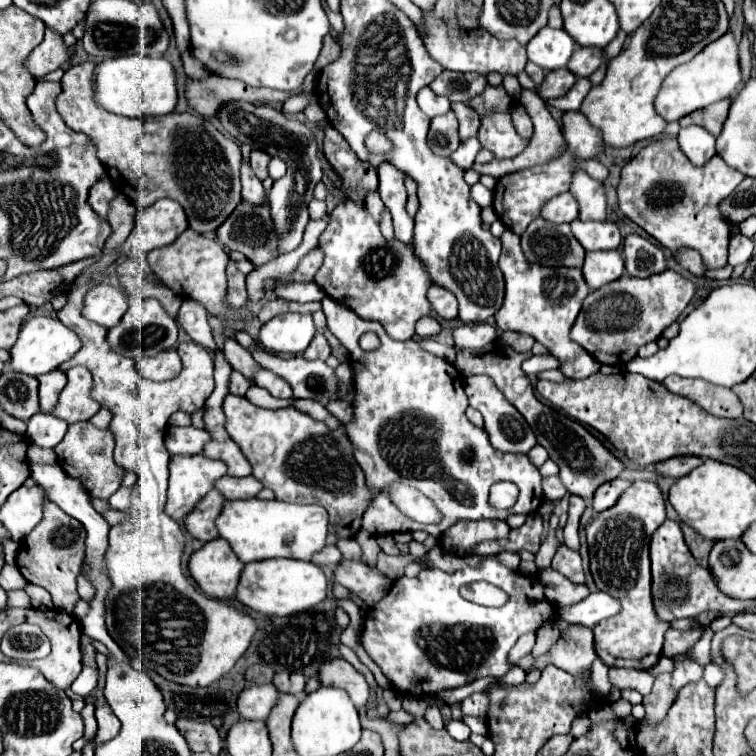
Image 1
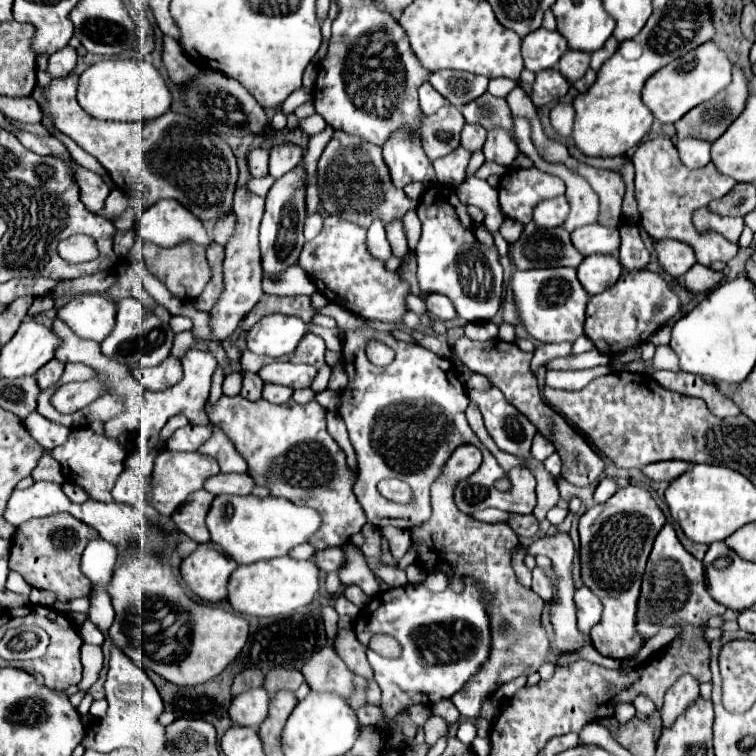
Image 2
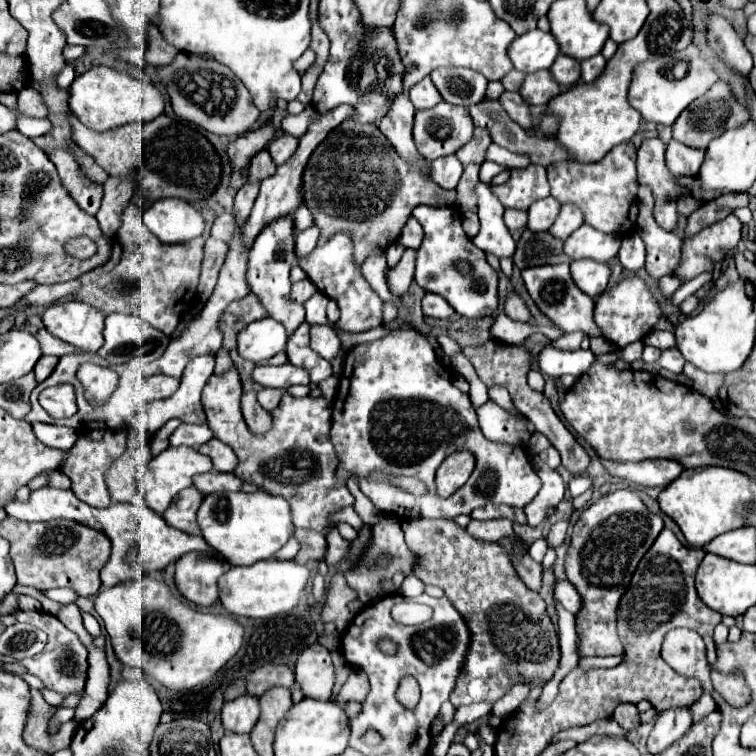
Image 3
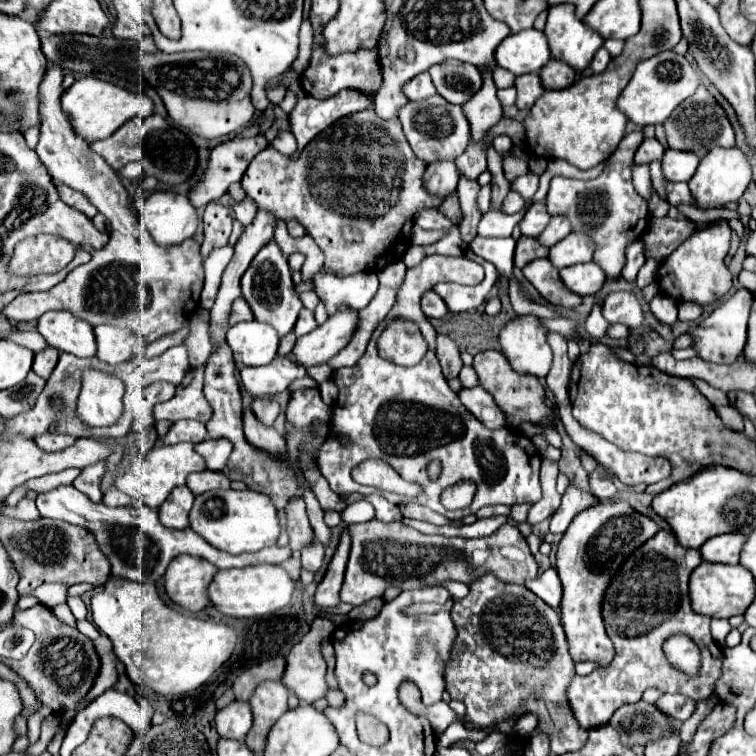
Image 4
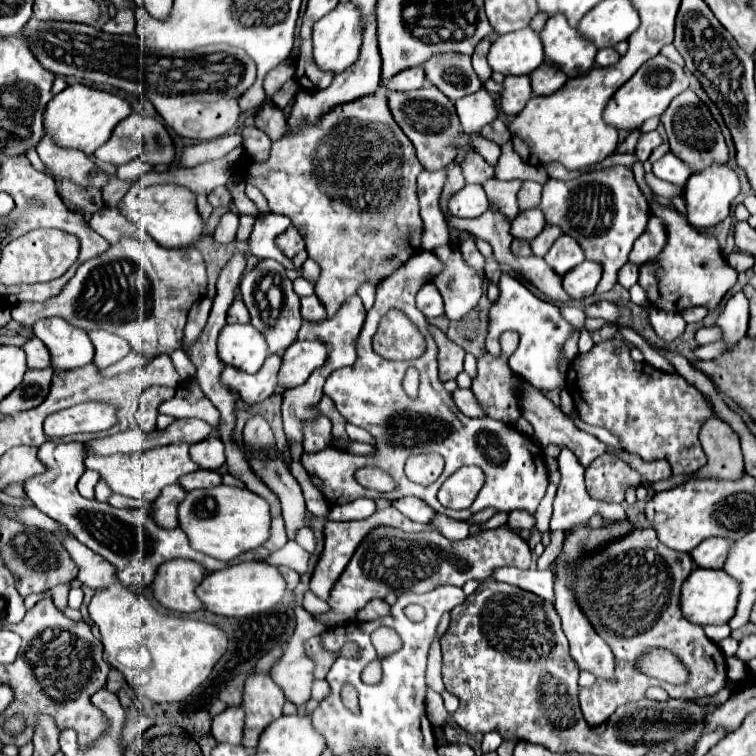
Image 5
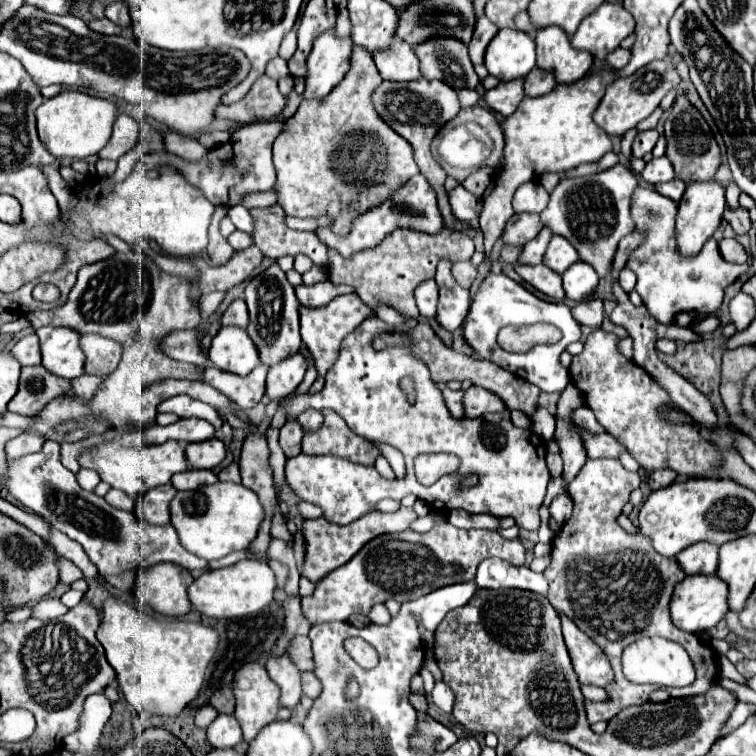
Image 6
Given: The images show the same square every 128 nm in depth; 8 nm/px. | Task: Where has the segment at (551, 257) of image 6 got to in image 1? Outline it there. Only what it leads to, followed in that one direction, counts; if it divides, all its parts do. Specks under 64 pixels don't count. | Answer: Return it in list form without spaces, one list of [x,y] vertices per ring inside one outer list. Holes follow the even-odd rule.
[[[574,220],[570,224],[576,240],[590,250],[614,250],[622,244],[620,230],[614,222],[580,222]]]

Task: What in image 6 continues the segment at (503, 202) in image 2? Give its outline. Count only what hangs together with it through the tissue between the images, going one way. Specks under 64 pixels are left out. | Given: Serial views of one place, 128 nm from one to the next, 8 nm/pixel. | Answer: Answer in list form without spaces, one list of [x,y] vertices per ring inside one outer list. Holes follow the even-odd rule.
[[[538,180],[522,184],[514,196],[514,212],[518,212],[518,214],[520,212],[540,214],[546,208],[548,198],[550,198],[550,194],[544,190],[544,186]],[[458,186],[458,188],[450,190],[450,206],[452,206],[454,214],[458,216],[458,220],[474,220],[480,216],[482,198],[474,196],[464,186]]]

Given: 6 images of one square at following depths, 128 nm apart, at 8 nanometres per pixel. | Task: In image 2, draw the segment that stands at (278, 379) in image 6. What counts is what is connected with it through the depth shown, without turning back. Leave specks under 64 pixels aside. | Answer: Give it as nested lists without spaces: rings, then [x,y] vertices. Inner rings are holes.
[[[326,216],[322,232],[304,244],[298,264],[306,270],[318,292],[330,302],[340,304],[362,318],[376,318],[396,324],[402,322],[408,286],[396,272],[384,270],[384,264],[366,252],[366,228],[336,216]]]

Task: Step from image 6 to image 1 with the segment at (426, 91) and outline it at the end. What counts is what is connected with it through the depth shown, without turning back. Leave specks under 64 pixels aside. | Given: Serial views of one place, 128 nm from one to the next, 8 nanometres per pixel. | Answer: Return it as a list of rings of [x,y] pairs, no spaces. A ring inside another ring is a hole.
[[[454,112],[432,118],[430,132],[428,132],[428,146],[436,156],[448,158],[460,144],[458,138],[458,120]]]

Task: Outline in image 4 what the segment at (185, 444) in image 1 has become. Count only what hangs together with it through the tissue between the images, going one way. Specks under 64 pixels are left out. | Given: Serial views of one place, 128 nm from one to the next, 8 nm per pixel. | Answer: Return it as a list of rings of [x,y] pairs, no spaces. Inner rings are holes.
[[[180,420],[170,426],[170,430],[160,438],[160,444],[178,444],[178,442],[192,442],[198,444],[208,438],[206,424],[196,420]]]

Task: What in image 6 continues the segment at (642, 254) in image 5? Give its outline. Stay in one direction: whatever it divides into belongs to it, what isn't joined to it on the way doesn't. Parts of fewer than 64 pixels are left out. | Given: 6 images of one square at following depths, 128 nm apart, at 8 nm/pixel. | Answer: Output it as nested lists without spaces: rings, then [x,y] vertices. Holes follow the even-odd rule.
[[[628,234],[624,240],[620,240],[618,244],[618,250],[616,250],[616,256],[612,260],[612,270],[614,272],[620,272],[628,260],[628,256],[634,252],[634,248],[642,242],[642,234]]]

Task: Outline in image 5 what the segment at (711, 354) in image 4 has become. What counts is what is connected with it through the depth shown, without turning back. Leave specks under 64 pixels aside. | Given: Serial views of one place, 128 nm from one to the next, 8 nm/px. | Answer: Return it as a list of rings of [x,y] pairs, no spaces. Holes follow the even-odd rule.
[[[736,292],[724,306],[722,314],[718,316],[716,326],[724,330],[724,342],[728,346],[734,346],[738,340],[742,340],[748,332],[748,298],[744,292]]]

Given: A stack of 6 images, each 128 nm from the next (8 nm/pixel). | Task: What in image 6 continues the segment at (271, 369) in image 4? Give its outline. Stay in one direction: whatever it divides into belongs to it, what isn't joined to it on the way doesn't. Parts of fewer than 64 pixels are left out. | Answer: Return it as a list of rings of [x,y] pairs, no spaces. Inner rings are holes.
[[[256,366],[248,376],[238,376],[230,372],[222,372],[216,368],[206,368],[204,382],[220,390],[230,402],[238,404],[242,410],[254,408],[266,390],[266,372],[268,366]]]

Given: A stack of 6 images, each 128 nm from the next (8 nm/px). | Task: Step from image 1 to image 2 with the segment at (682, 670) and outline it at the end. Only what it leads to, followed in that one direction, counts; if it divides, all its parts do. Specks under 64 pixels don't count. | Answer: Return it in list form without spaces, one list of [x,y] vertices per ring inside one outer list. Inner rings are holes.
[[[682,676],[664,698],[662,706],[662,728],[670,728],[678,716],[682,716],[688,710],[688,704],[698,698],[698,682],[692,676]]]

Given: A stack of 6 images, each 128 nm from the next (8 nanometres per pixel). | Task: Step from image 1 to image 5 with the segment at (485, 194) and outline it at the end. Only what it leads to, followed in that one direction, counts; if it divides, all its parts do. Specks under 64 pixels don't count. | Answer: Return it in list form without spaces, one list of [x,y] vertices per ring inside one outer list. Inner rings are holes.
[[[508,272],[502,273],[498,288],[500,288],[500,296],[488,310],[488,334],[484,346],[486,352],[498,356],[500,334],[506,330],[520,332],[520,346],[508,358],[508,366],[512,368],[512,372],[539,390],[562,390],[566,385],[566,378],[558,368],[560,351],[576,328],[560,314],[560,308],[556,304],[536,298],[524,284],[520,284]]]

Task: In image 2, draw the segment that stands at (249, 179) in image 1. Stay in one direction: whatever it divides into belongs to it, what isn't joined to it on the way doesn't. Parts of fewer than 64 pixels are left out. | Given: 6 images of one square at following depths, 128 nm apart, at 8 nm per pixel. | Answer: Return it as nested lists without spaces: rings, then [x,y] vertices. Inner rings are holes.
[[[244,186],[236,190],[232,212],[236,214],[236,230],[226,244],[226,258],[224,258],[224,290],[220,300],[210,310],[210,332],[212,342],[222,342],[238,328],[242,316],[254,308],[260,300],[262,292],[262,266],[260,266],[260,248],[258,248],[258,226],[264,214],[264,198],[250,194]]]

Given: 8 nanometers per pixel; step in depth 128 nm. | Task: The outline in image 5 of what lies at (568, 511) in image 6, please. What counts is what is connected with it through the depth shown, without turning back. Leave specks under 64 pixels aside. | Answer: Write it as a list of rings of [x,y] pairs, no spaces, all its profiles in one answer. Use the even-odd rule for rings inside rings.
[[[562,448],[558,470],[562,474],[562,480],[558,484],[558,492],[556,492],[556,498],[554,498],[554,514],[550,518],[550,530],[564,530],[564,532],[568,532],[568,530],[584,524],[596,512],[600,512],[606,522],[626,520],[626,512],[624,512],[624,508],[620,504],[608,504],[608,502],[600,502],[600,500],[594,500],[594,498],[588,496],[586,486],[584,486],[584,466],[580,466],[580,462],[576,460],[572,450]]]

